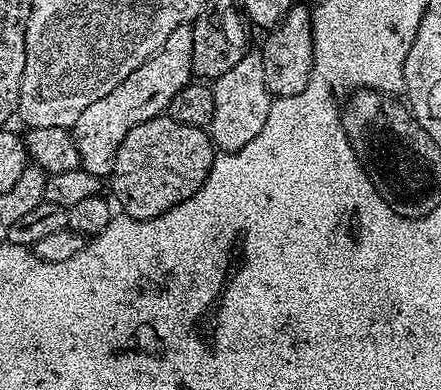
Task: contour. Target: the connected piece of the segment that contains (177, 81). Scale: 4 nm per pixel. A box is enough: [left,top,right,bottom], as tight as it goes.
[72,24,196,177]

